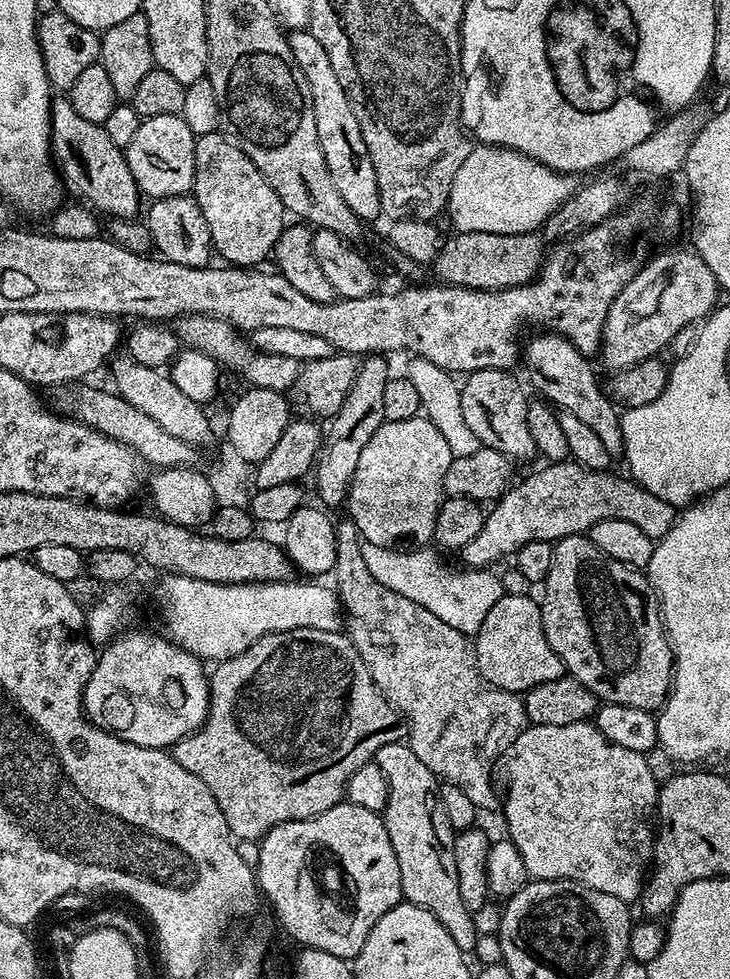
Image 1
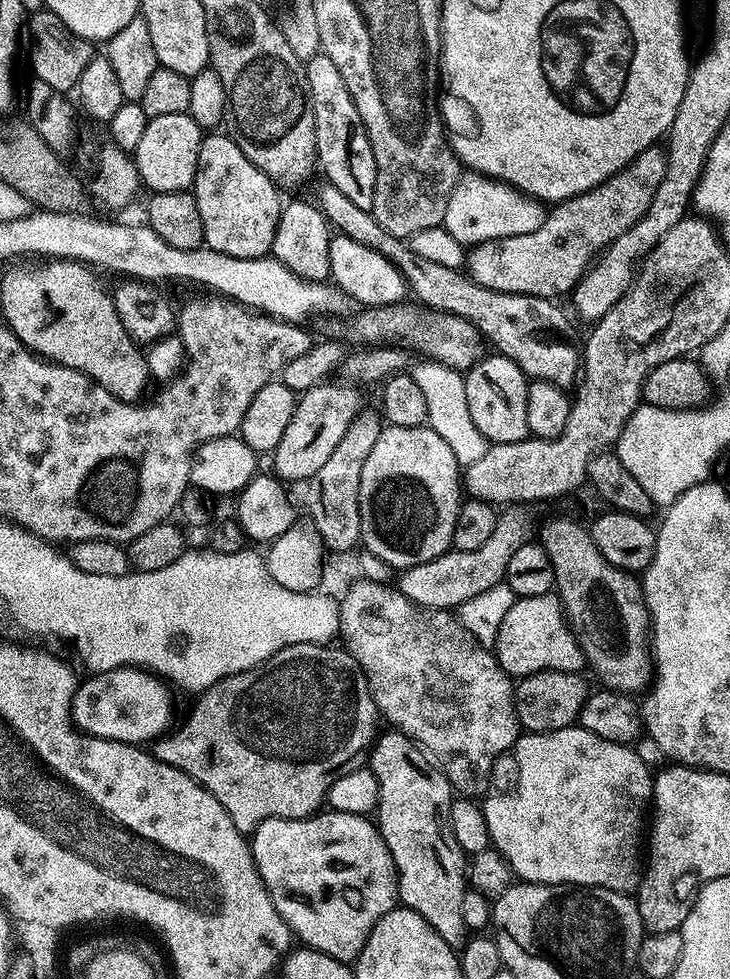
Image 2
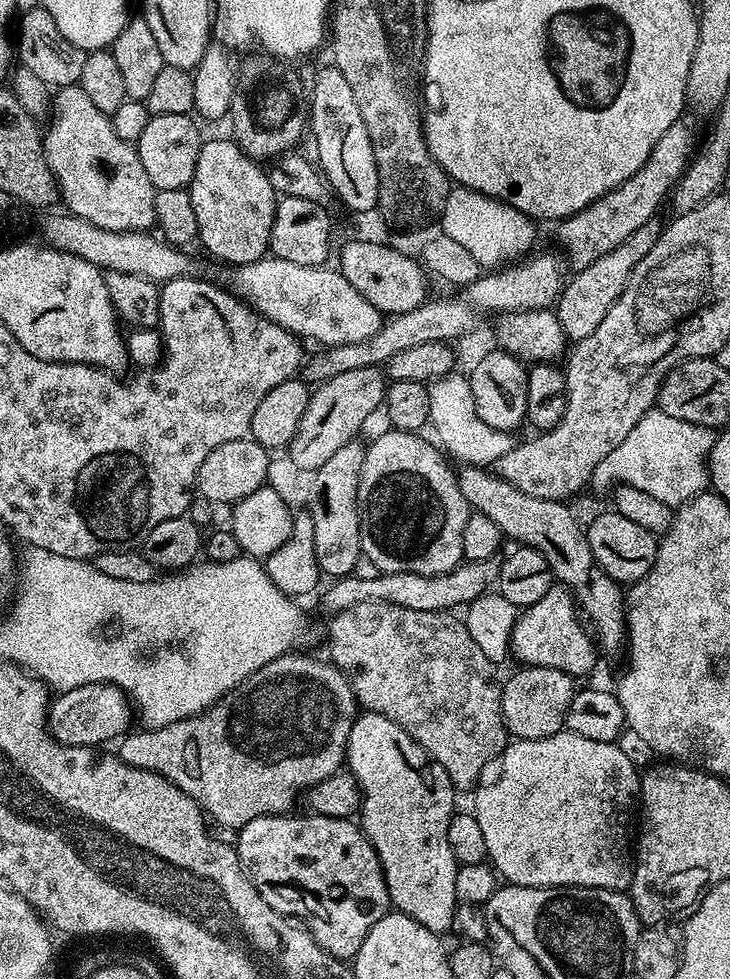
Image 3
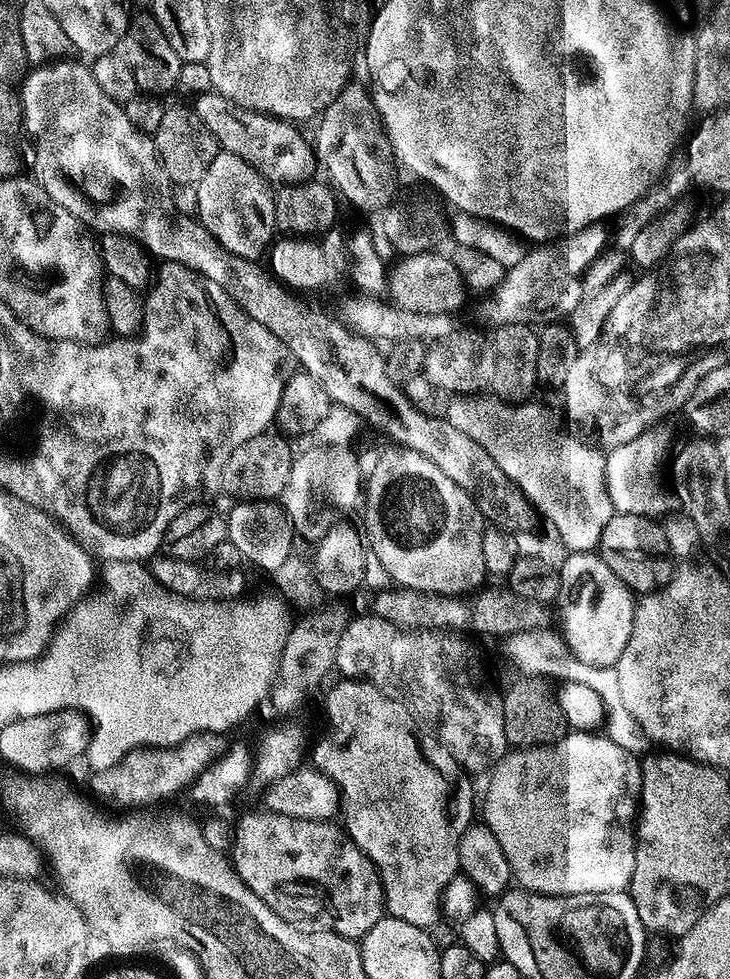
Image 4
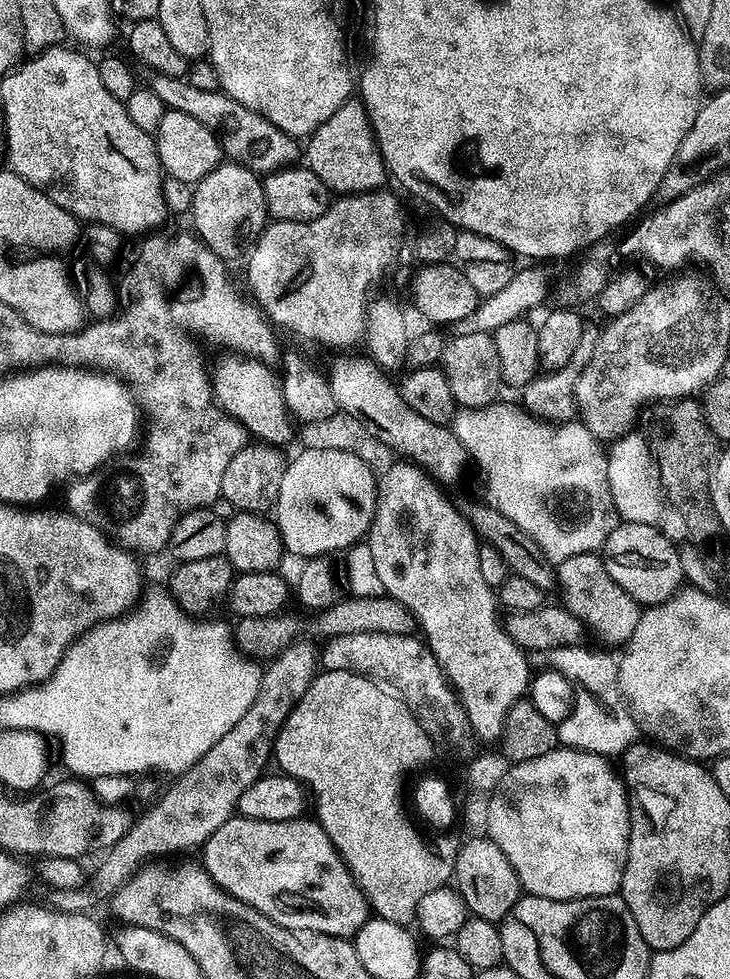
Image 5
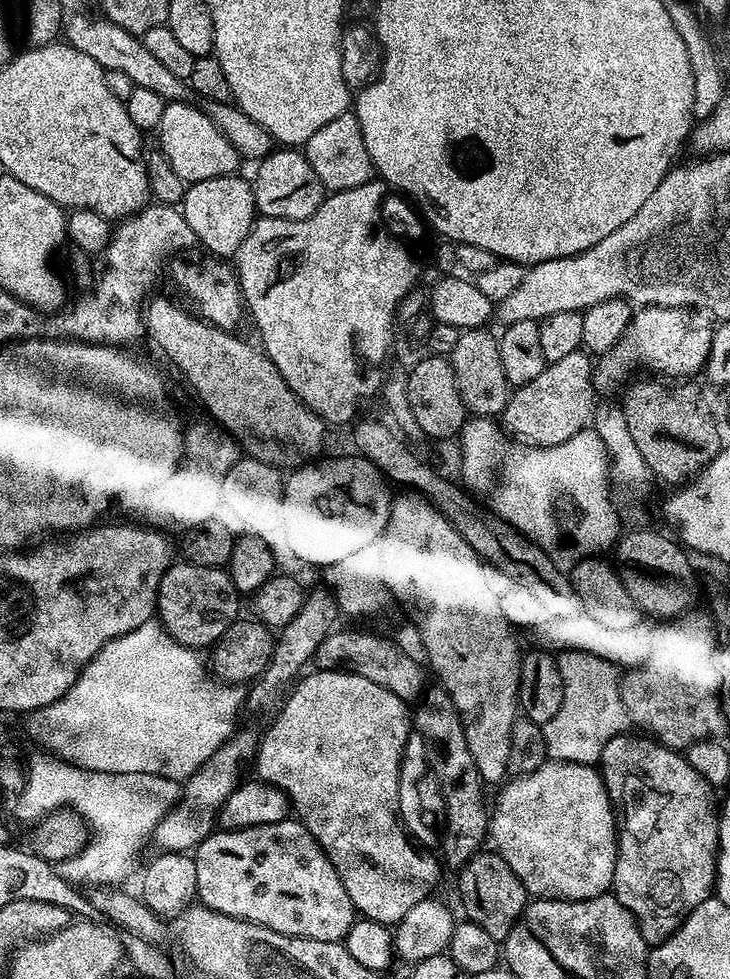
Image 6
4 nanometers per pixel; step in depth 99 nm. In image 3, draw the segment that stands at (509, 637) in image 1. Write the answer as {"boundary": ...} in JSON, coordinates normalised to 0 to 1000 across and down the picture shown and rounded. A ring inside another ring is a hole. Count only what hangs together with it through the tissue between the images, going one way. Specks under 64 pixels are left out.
{"boundary":[[[759,599],[748,603],[737,615],[708,628],[707,637],[701,640],[700,669],[708,670],[718,680],[753,680],[786,693],[803,689],[816,678],[819,663],[790,625],[789,615],[777,601]]]}

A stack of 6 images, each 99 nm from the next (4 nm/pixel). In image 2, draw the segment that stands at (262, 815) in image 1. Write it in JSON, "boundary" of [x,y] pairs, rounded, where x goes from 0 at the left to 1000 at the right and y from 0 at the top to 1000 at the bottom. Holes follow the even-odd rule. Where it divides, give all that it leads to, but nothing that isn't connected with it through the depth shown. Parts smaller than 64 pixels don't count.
{"boundary":[[[399,658],[392,660],[377,666],[370,672],[360,674],[353,680],[304,693],[293,701],[273,708],[270,715],[274,716],[264,721],[258,736],[248,744],[237,743],[229,750],[218,753],[207,761],[205,767],[210,772],[244,787],[249,787],[256,793],[270,797],[284,809],[293,811],[293,815],[299,815],[299,819],[304,819],[304,827],[310,827],[310,831],[315,831],[315,840],[321,840],[323,847],[336,852],[349,850],[351,845],[362,838],[418,838],[423,831],[437,830],[441,822],[449,816],[452,803],[459,797],[468,795],[468,791],[479,791],[479,787],[492,784],[500,779],[518,752],[518,747],[515,748],[515,735],[518,736],[515,718],[504,704],[499,685],[493,683],[486,672],[470,661],[455,658]]]}

